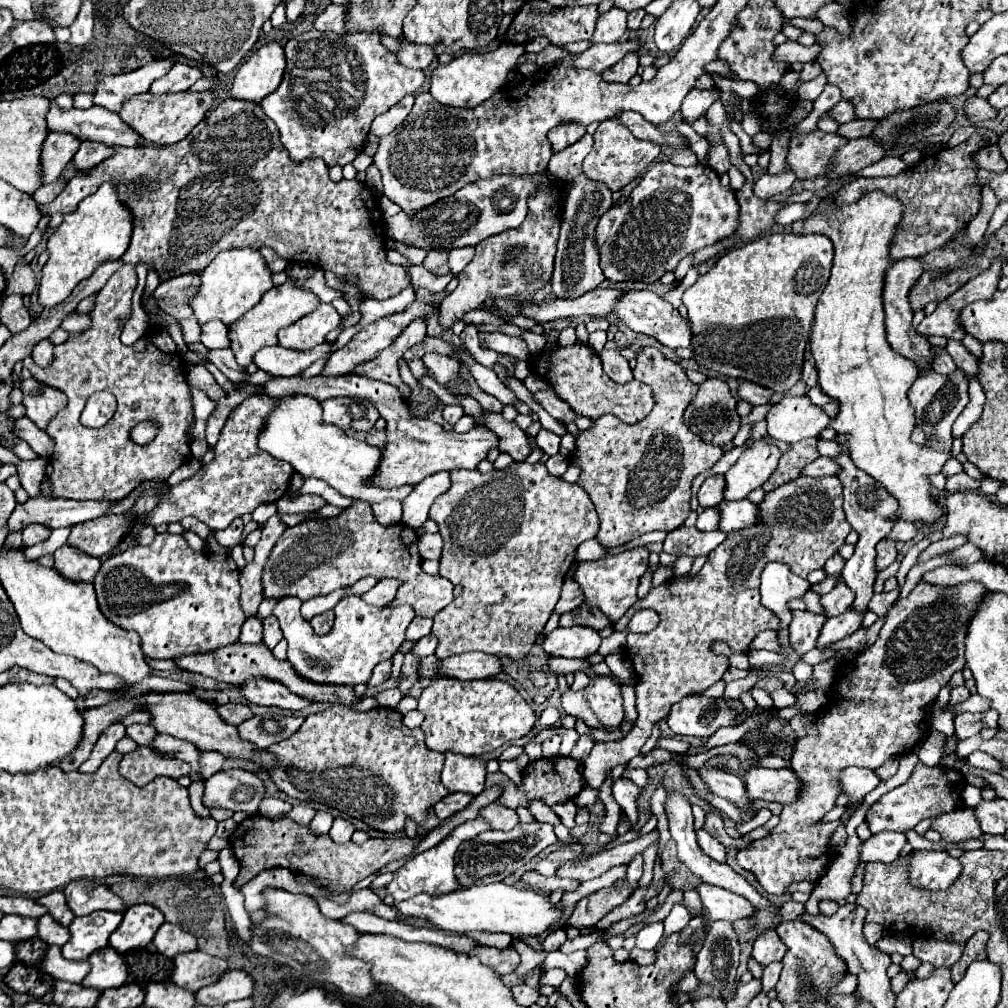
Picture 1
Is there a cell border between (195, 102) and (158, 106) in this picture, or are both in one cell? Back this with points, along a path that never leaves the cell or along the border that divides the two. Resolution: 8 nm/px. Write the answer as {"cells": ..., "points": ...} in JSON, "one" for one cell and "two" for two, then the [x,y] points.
{"cells":"one","points":[[181,102]]}

